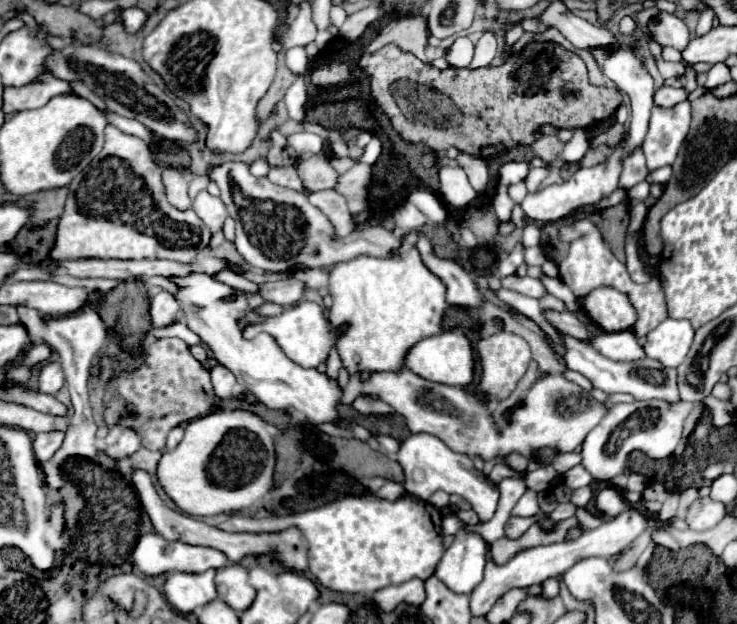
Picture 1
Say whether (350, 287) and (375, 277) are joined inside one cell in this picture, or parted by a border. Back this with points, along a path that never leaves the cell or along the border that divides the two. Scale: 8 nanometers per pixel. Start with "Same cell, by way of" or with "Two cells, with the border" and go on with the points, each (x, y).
Same cell, by way of (362, 279)

